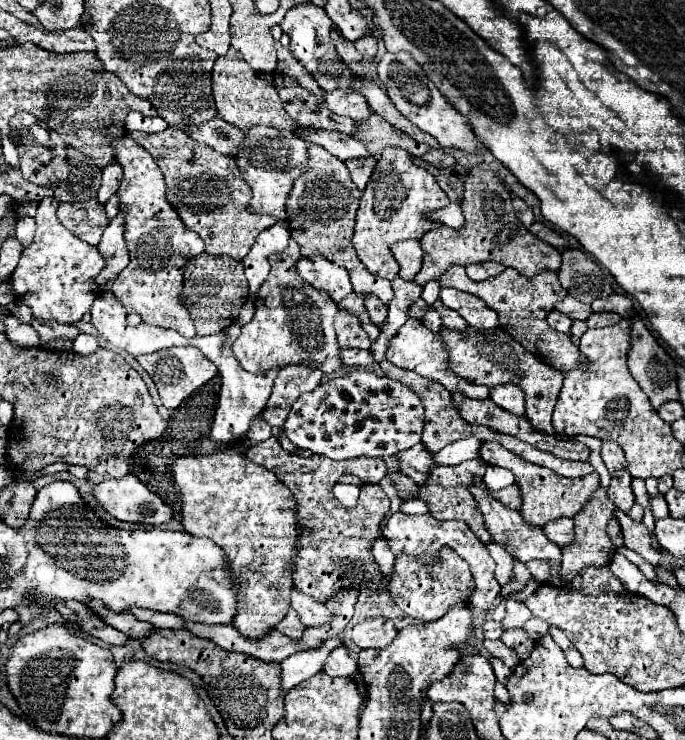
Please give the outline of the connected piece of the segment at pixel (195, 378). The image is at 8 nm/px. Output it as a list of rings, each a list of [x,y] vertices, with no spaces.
[[[191,345],[161,349],[161,351],[155,351],[155,353],[149,353],[149,355],[139,355],[135,359],[139,361],[139,365],[155,381],[155,387],[159,391],[161,403],[167,409],[179,407],[183,403],[183,399],[187,399],[191,393],[198,391],[201,385],[205,385],[217,375],[217,367],[197,347],[191,347]]]

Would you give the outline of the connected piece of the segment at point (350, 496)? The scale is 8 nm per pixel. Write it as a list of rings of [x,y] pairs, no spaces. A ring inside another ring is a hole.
[[[337,483],[335,485],[335,497],[341,505],[345,507],[353,507],[357,503],[359,497],[359,487],[357,485],[345,485],[345,483]]]

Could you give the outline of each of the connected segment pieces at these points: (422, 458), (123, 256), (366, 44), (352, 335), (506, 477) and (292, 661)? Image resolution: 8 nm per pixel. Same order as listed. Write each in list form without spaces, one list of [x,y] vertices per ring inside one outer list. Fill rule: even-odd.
[[[421,443],[397,453],[397,459],[399,459],[399,471],[403,475],[409,475],[409,479],[413,479],[417,485],[425,483],[425,479],[429,477],[427,469],[435,465],[433,455]]]
[[[119,213],[109,227],[105,229],[101,243],[97,245],[97,249],[101,251],[101,255],[105,255],[105,271],[101,271],[101,275],[97,275],[97,285],[99,287],[109,287],[113,283],[113,279],[121,273],[121,269],[129,263],[129,251],[123,239],[123,215]]]
[[[367,35],[367,37],[359,39],[359,41],[355,43],[355,47],[357,47],[357,51],[363,53],[363,57],[367,57],[367,59],[375,59],[375,55],[377,55],[377,39],[375,39],[373,35]]]
[[[335,315],[333,327],[337,331],[337,341],[341,349],[353,347],[353,349],[369,349],[371,341],[365,329],[359,325],[357,317],[353,315]]]
[[[487,467],[483,481],[487,487],[507,487],[515,483],[515,477],[511,471],[505,471],[501,467]]]
[[[331,635],[329,639],[325,639],[325,643],[321,643],[321,647],[315,647],[309,651],[299,651],[297,655],[283,659],[281,661],[283,691],[289,691],[295,685],[299,685],[301,681],[309,679],[311,675],[323,671],[329,651],[333,651],[333,647],[337,647],[339,643],[341,643],[341,635]]]

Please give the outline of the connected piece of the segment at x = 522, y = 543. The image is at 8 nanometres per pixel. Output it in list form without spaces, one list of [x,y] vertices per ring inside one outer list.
[[[471,483],[469,491],[473,493],[475,501],[479,503],[479,509],[481,509],[483,517],[485,517],[485,525],[487,525],[491,537],[495,539],[495,543],[501,545],[503,549],[507,549],[507,553],[511,557],[515,557],[515,559],[519,559],[523,563],[531,561],[531,559],[547,559],[551,565],[549,584],[561,587],[561,549],[545,537],[543,529],[531,527],[529,523],[525,523],[523,517],[519,515],[519,511],[513,511],[513,509],[505,507],[499,499],[493,499],[485,487],[477,487],[477,485]]]

